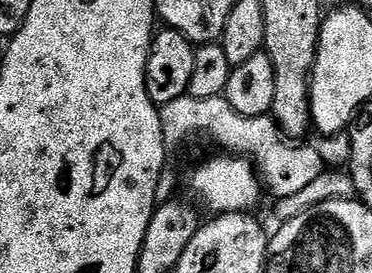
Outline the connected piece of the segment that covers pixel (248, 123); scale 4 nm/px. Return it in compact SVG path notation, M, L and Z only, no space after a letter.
M184 96L161 106L164 144L167 148L178 147L182 142L196 135L208 135L218 143L221 150L229 154L251 158L261 176L263 186L273 191L276 199L285 199L303 190L326 169L319 151L304 145L289 145L273 122L271 116L242 117L234 112L223 96L218 98L190 98Z

